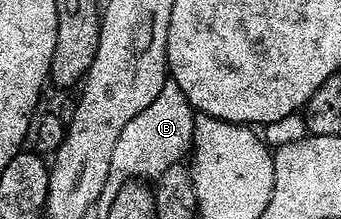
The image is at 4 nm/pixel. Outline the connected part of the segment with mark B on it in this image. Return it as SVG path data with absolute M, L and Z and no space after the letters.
M167 79L163 89L159 91L159 96L155 97L147 109L143 109L142 113L137 113L123 127L123 132L115 143L115 151L129 151L129 174L133 178L156 179L171 165L180 162L192 148L194 114L194 110L186 101L185 94L179 89L178 83Z

